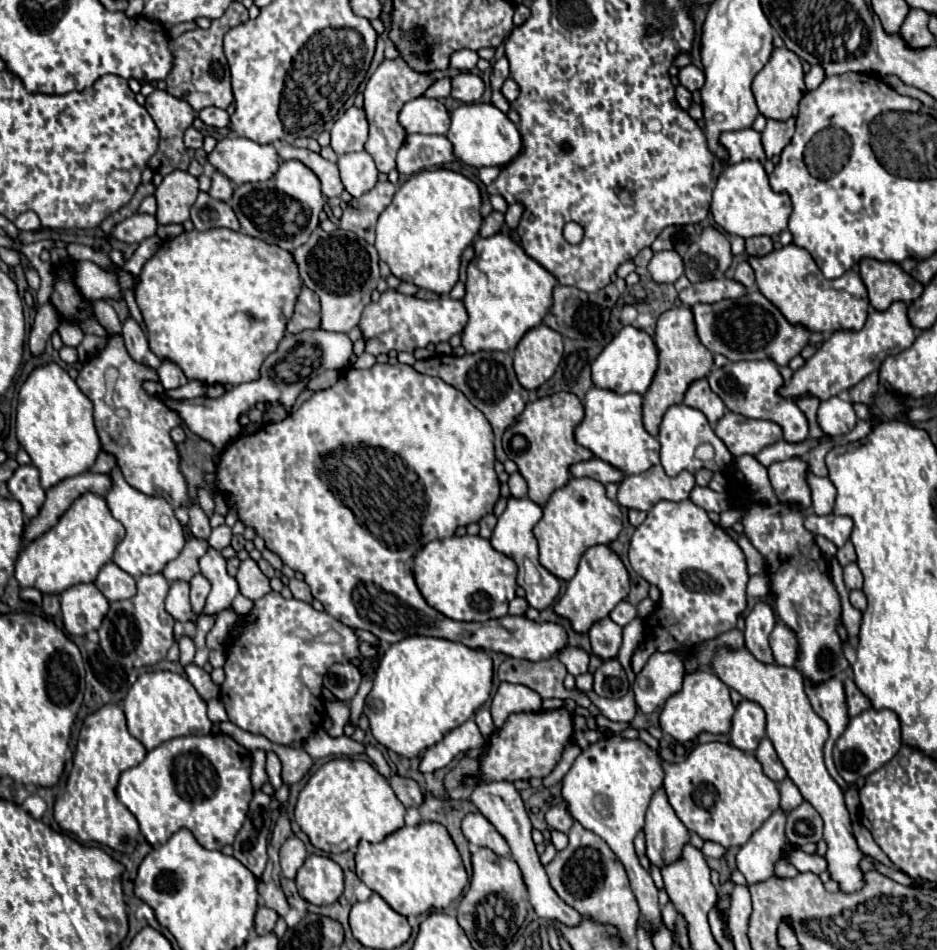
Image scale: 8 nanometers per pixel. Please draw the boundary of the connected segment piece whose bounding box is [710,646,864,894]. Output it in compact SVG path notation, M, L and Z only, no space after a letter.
M716 648L710 668L720 680L738 690L744 698L758 702L766 712L766 734L772 740L778 758L782 760L786 774L794 780L804 800L808 800L824 820L824 842L826 842L826 862L830 878L838 882L840 890L846 894L864 888L864 872L860 870L862 850L856 844L850 814L844 804L844 794L834 778L824 766L824 742L828 738L826 722L812 710L808 696L804 692L804 678L796 668L786 668L778 664L764 664L756 660L748 648Z

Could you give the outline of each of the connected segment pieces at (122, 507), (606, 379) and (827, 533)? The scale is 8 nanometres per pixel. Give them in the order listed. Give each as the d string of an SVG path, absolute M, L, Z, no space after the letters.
M115 466L110 474L114 480L114 486L106 494L106 504L112 512L112 516L118 522L122 522L122 526L126 528L124 540L114 550L114 564L120 566L124 572L128 572L134 578L140 578L144 574L162 572L170 560L178 558L178 554L186 542L182 526L174 516L174 510L170 508L170 504L166 500L146 496L146 494L134 490L126 482L118 466Z
M624 326L594 360L592 384L596 388L612 390L616 394L626 394L626 392L644 394L652 382L656 368L658 368L658 352L656 352L654 340L646 332L634 326Z
M814 512L806 514L806 522L804 526L812 532L812 534L820 534L828 540L832 540L838 548L842 548L846 544L846 540L850 538L852 532L852 520L848 516L818 516Z

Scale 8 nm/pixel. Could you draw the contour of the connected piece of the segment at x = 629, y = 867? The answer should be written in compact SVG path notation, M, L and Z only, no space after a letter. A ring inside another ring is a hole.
M610 736L606 740L598 740L590 744L572 764L570 772L562 780L562 796L568 802L570 816L580 822L586 830L598 834L608 842L610 848L618 854L622 860L630 886L636 894L638 906L640 906L640 924L646 928L646 920L654 920L658 916L660 904L658 904L658 888L648 874L648 870L640 865L639 859L634 854L634 836L644 826L644 814L650 804L650 796L662 786L664 772L660 766L658 752L648 748L642 740L626 740L620 736ZM594 796L606 798L608 814L604 816L594 806Z

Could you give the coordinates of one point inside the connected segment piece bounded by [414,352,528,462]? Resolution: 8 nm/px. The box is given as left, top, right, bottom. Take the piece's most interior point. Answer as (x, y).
(487, 379)

